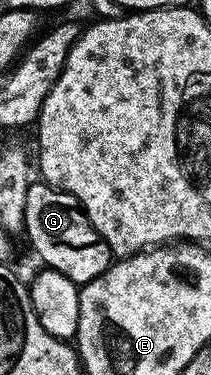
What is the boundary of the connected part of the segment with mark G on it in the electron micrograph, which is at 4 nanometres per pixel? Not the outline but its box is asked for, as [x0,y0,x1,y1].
[23,182,111,286]

